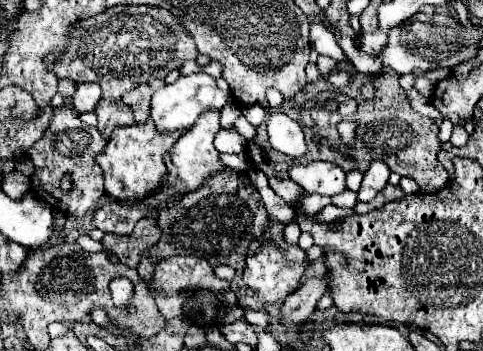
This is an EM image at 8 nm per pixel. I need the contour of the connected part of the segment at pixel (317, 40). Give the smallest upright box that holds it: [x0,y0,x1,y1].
[310,23,350,65]

